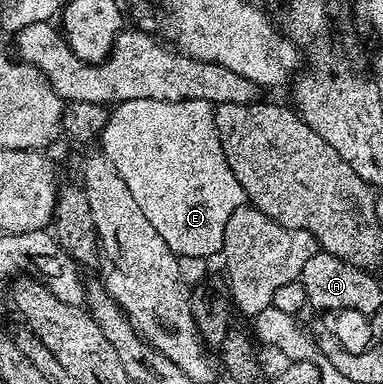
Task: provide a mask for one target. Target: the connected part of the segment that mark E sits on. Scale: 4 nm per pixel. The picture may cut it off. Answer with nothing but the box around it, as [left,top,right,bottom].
[98,98,246,257]

